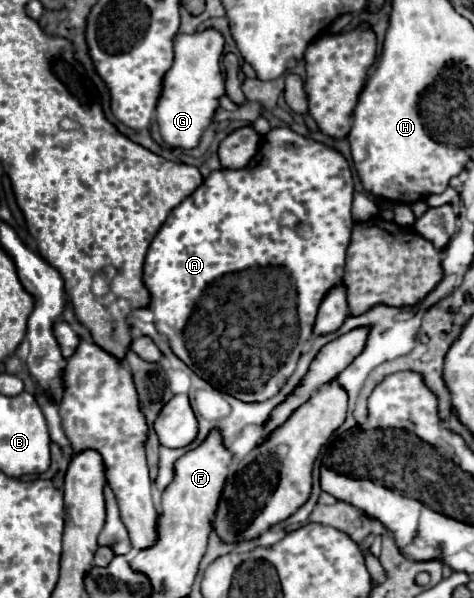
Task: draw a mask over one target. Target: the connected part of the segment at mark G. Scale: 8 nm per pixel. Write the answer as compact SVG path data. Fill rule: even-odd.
M206 28L202 32L194 34L178 34L174 40L174 64L172 68L164 74L162 82L162 94L158 100L156 108L156 118L160 126L160 134L166 144L172 148L194 148L204 132L204 128L212 122L214 112L218 108L218 100L224 96L224 76L220 70L220 58L224 56L224 36L214 30Z

